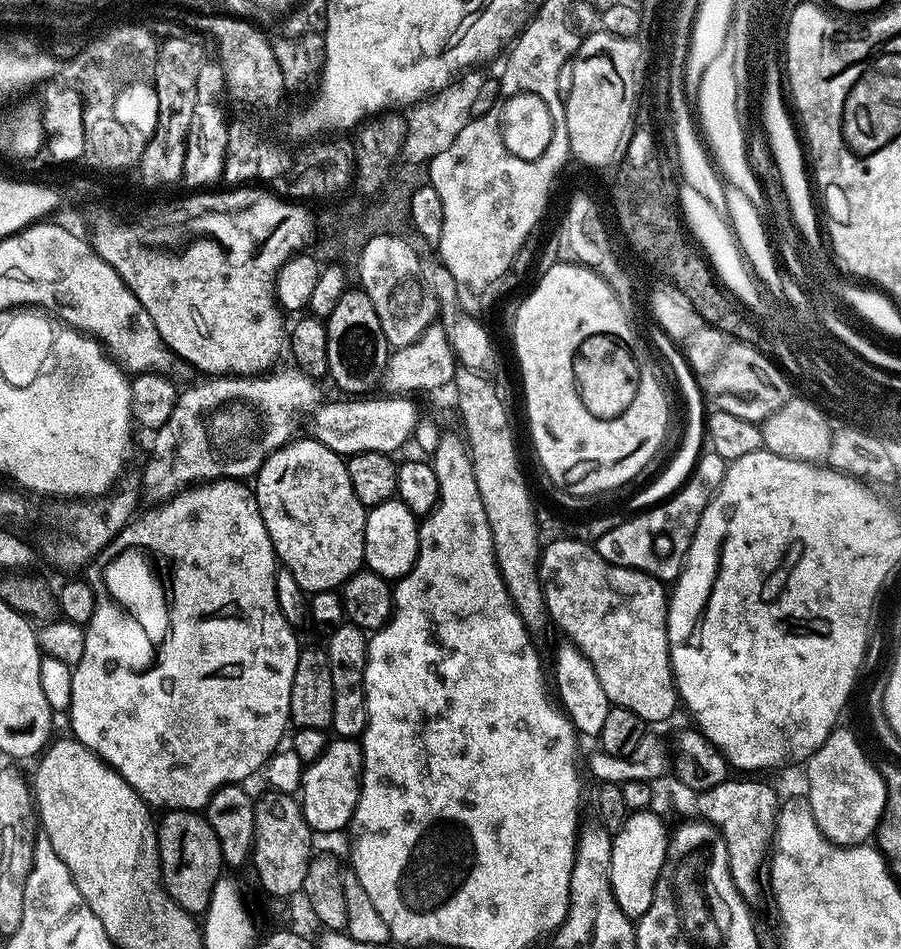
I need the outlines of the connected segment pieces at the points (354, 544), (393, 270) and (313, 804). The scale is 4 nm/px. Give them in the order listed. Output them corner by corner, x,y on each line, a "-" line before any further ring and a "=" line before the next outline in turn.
293,438
266,458
254,477
254,491
277,561
306,594
339,589
355,572
365,567
364,531
368,514
362,502
358,502
358,494
354,494
354,486
350,486
345,457
317,440
=
403,235
370,238
360,255
359,287
374,302
374,314
382,322
382,334
386,334
393,349
405,348
414,343
430,327
438,316
436,299
422,282
421,253
415,252
404,241
=
332,738
322,754
304,769
298,799
300,809
313,833
340,832
352,823
360,797
360,779
364,773
364,749
356,738

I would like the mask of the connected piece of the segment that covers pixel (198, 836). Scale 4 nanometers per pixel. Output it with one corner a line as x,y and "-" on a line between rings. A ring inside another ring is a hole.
168,810
163,813
164,817
159,817
156,825
156,841
158,842
158,854
160,855
160,877
164,879
164,888
182,906
182,910
193,914
204,914
210,906
210,898
214,892
215,883
222,876
225,867
222,858
222,850
218,846
218,834
210,826
207,815
200,812
177,812

